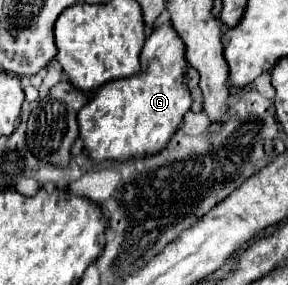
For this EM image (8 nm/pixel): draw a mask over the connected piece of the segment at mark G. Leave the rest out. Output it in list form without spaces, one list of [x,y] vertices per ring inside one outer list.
[[[171,25],[155,29],[143,45],[141,71],[99,87],[77,117],[79,137],[91,161],[127,161],[163,151],[191,107],[191,93],[183,81],[185,69],[185,45],[175,29]]]

